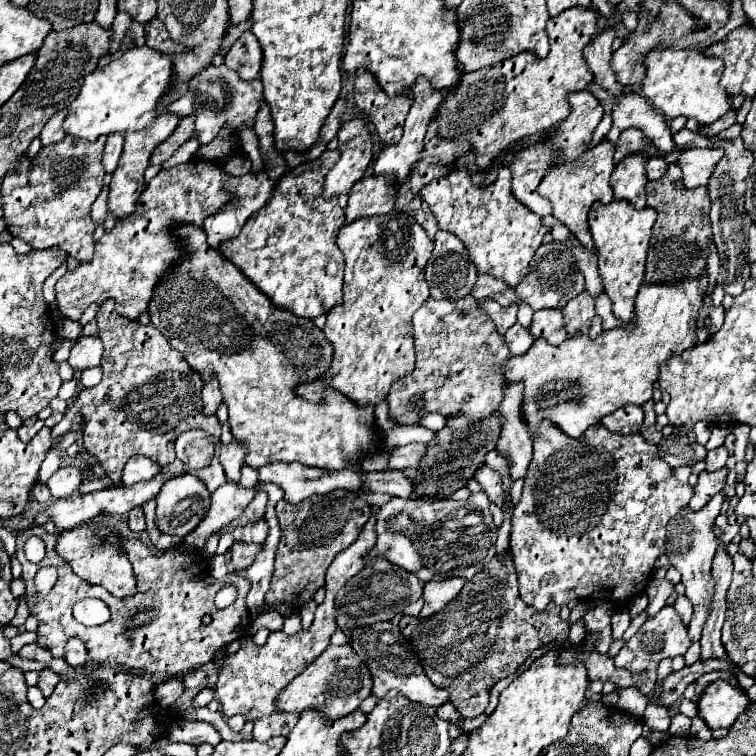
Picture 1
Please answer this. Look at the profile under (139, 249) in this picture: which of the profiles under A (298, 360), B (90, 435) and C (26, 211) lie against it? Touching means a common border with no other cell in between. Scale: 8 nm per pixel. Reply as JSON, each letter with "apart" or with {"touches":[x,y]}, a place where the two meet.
{"A":{"touches":[173,261]},"B":{"touches":[116,309]},"C":{"touches":[92,255]}}

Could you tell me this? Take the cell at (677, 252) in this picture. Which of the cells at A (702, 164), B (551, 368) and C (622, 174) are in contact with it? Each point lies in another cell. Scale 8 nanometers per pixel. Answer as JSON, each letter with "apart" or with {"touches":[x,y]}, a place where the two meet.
{"A":{"touches":[683,179]},"B":{"touches":[671,281]},"C":{"touches":[645,192]}}

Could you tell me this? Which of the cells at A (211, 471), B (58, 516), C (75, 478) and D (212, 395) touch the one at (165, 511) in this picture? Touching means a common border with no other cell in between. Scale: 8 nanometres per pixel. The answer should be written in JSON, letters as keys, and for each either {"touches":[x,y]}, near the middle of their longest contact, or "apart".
{"A":{"touches":[203,482]},"B":{"touches":[167,481]},"C":"apart","D":"apart"}

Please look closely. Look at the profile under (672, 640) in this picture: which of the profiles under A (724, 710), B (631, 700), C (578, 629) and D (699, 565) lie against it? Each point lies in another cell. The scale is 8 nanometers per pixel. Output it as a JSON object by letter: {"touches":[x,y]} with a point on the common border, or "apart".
{"A":"apart","B":{"touches":[641,691]},"C":"apart","D":{"touches":[689,635]}}

